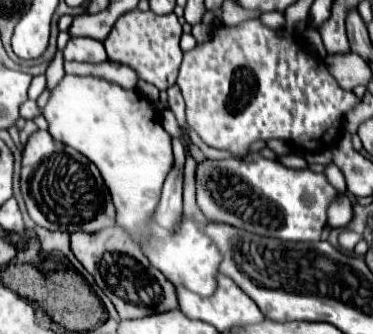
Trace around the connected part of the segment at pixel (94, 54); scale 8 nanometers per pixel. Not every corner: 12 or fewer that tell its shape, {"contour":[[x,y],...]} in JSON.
{"contour":[[70,38],[64,60],[98,63],[108,59],[100,40]]}

